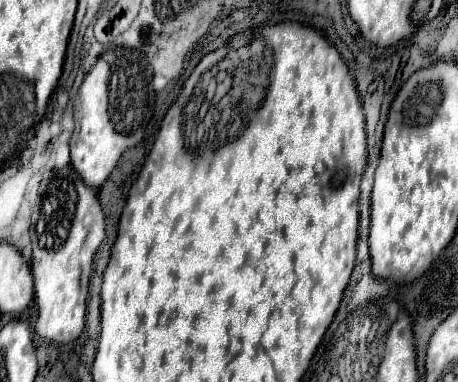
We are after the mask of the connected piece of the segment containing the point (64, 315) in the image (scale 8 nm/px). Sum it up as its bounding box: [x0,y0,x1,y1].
[32,166,98,342]

